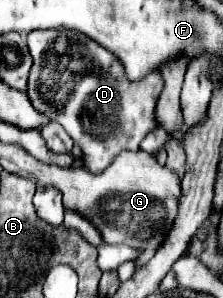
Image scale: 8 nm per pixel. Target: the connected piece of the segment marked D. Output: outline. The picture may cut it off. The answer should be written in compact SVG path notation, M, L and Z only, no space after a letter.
M34 30L26 44L32 54L28 98L40 114L56 120L82 148L88 170L102 172L122 150L138 150L144 136L158 128L154 106L162 92L160 72L142 82L126 82L122 64L108 50L76 32Z

